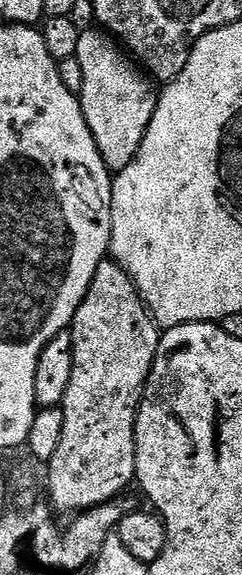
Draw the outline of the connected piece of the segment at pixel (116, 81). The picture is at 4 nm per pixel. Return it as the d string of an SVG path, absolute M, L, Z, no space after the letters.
M102 28L82 30L74 56L77 63L81 63L81 71L85 75L85 83L77 96L83 104L85 123L89 123L89 131L101 151L103 161L112 171L129 167L153 119L156 86L152 78L124 52L120 42Z

